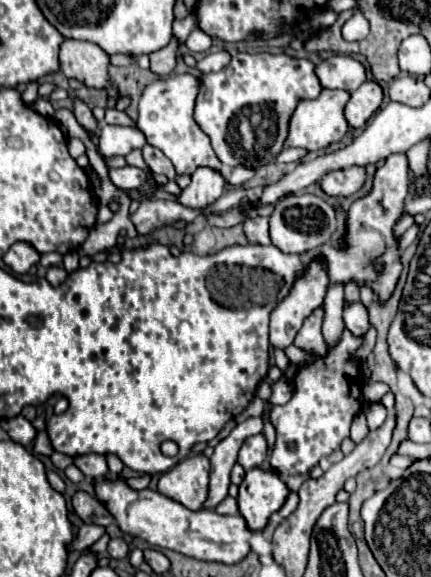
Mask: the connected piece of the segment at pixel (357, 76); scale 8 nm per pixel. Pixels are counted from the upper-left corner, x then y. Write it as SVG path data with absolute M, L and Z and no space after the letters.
M330 56L316 64L316 76L324 88L342 88L354 92L360 84L366 82L364 66L350 56Z

